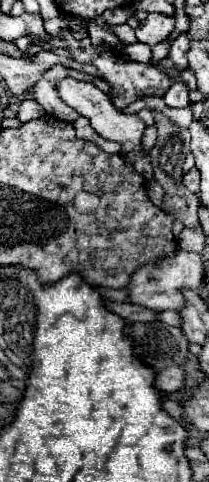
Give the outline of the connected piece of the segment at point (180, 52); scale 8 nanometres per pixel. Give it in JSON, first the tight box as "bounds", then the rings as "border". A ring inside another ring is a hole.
{"bounds":[168,32,190,70],"border":[[[184,32],[184,34],[180,34],[180,36],[172,42],[172,46],[170,46],[168,58],[172,60],[172,64],[174,64],[176,70],[186,70],[186,68],[188,68],[188,64],[186,64],[186,48],[188,48],[188,44],[190,44],[190,38],[188,38],[186,32]]]}

